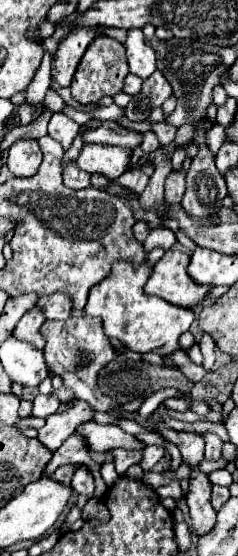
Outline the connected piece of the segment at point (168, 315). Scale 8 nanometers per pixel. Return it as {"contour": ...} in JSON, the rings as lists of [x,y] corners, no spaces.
{"contour":[[[146,259],[134,269],[126,261],[116,261],[112,273],[90,289],[88,303],[84,307],[86,315],[100,315],[104,319],[104,333],[110,339],[118,339],[126,349],[138,353],[172,353],[178,349],[178,337],[190,329],[194,313],[184,307],[172,307],[164,299],[148,297],[144,286],[152,271],[152,265]]]}

